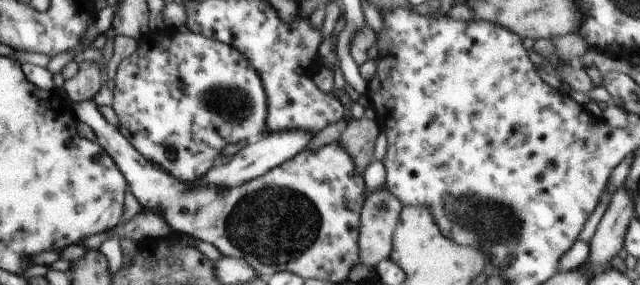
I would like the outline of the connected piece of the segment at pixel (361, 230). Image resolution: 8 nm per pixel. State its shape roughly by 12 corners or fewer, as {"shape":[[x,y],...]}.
{"shape":[[386,188],[364,199],[358,261],[374,268],[392,251],[402,203]]}

